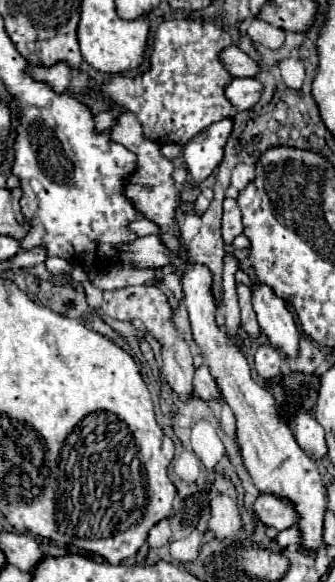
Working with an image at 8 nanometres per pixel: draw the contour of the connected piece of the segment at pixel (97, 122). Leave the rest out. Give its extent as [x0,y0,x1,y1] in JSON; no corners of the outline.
[94,112,116,132]

